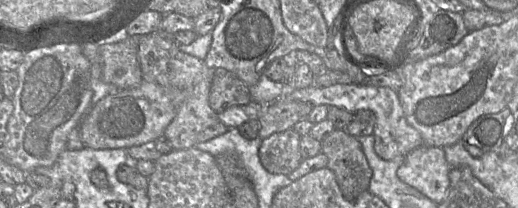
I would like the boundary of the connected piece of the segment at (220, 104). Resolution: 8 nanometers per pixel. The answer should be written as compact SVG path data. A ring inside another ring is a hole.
M225 69L215 70L209 104L216 114L230 107L249 104L251 101L249 87L238 76Z

